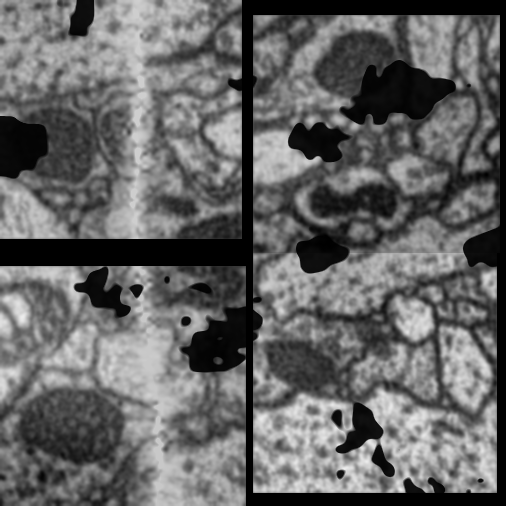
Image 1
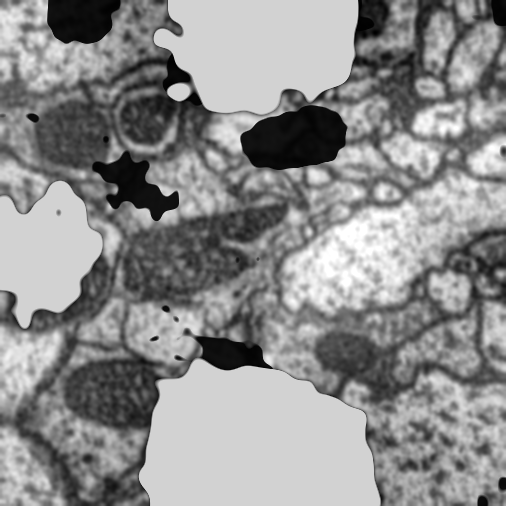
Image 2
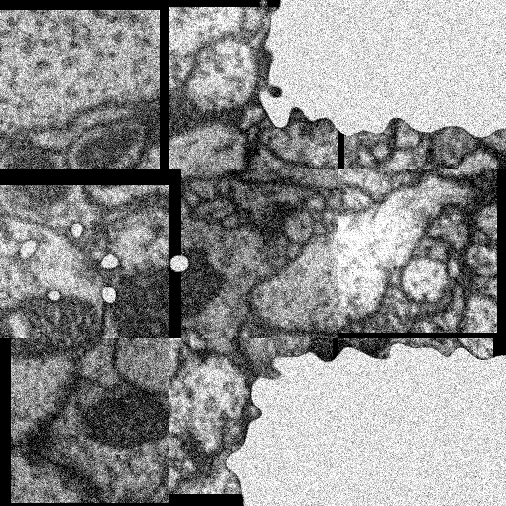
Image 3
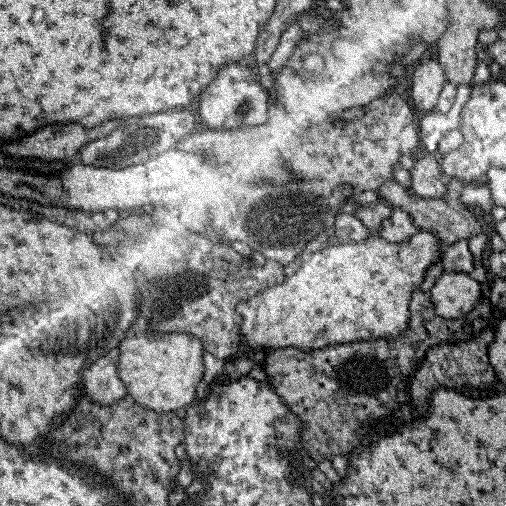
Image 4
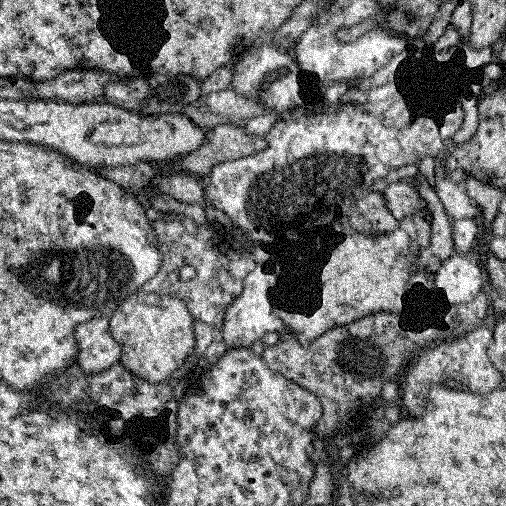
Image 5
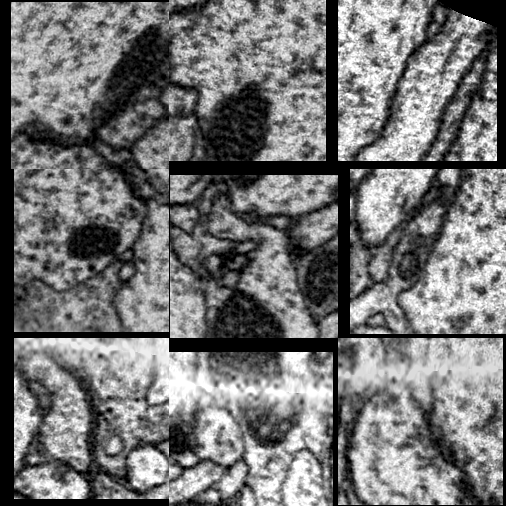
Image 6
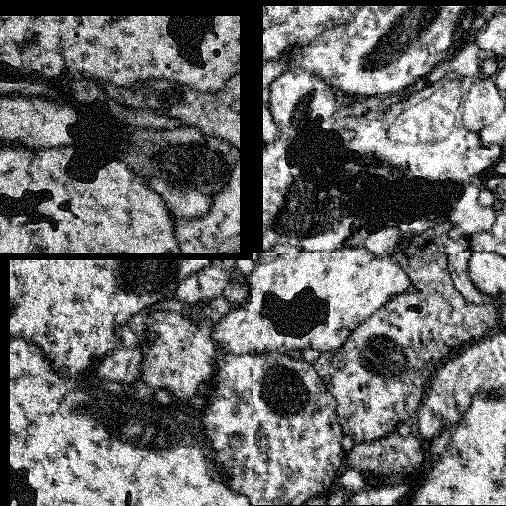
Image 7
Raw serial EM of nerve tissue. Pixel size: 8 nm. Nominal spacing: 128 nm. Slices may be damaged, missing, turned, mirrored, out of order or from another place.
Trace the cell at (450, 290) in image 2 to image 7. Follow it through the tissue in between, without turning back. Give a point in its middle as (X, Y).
(492, 272)

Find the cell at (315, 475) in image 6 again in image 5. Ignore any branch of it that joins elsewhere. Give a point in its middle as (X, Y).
(401, 115)

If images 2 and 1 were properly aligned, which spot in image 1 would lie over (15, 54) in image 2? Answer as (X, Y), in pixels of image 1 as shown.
(4, 54)

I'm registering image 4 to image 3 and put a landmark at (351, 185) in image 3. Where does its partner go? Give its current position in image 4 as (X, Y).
(381, 201)

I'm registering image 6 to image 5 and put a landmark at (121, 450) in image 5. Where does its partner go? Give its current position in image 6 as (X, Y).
(89, 91)

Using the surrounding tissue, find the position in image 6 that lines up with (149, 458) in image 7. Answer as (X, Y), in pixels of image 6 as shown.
(80, 93)

